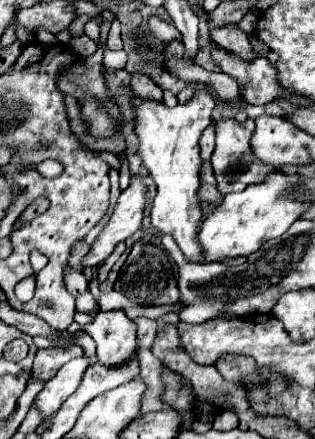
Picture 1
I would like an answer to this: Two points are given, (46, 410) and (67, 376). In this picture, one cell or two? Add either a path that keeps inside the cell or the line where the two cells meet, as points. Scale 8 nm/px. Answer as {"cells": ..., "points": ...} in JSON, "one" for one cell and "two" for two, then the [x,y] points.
{"cells":"one","points":[[54,391]]}

